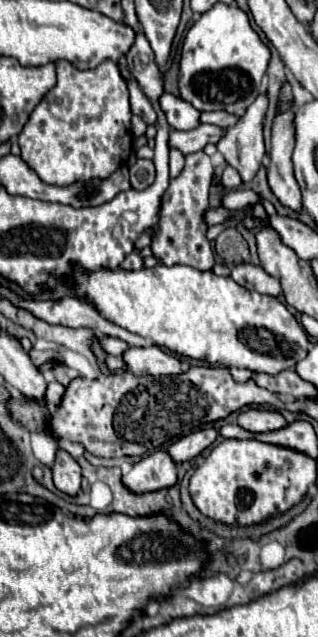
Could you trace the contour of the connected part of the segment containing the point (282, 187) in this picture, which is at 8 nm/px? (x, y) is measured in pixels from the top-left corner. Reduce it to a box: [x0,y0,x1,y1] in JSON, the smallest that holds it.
[267,84,301,212]

